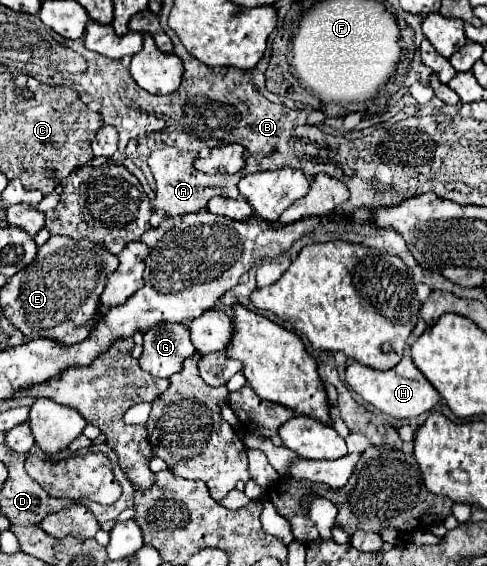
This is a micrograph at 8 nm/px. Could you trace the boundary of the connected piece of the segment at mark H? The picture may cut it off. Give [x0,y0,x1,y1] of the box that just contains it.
[345,356,439,418]

